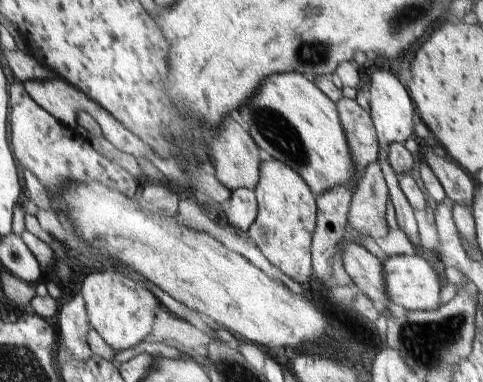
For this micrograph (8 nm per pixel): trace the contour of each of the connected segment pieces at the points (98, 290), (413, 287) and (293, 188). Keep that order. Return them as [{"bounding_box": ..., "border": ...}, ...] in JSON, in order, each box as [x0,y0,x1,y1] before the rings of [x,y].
[{"bounding_box":[79,266,155,353],"border":[[[110,266],[100,272],[92,272],[85,278],[79,288],[85,300],[86,314],[91,328],[94,328],[104,342],[116,353],[140,344],[152,332],[154,324],[155,294],[146,290],[139,279],[132,280],[132,276],[124,276],[120,267]]]},{"bounding_box":[381,254,442,311],"border":[[[418,254],[394,255],[381,263],[386,278],[386,294],[390,298],[389,304],[400,304],[408,311],[430,311],[442,304],[442,278],[426,258]]]},{"bounding_box":[248,159,316,284],"border":[[[278,159],[263,160],[259,165],[259,184],[254,186],[257,217],[248,233],[272,266],[302,284],[312,276],[310,244],[316,228],[316,198],[307,181],[293,167]]]}]

